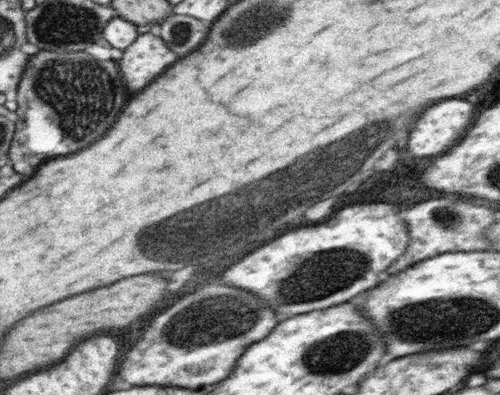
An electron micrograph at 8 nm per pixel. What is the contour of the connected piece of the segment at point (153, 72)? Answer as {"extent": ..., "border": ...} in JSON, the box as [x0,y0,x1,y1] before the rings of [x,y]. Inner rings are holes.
{"extent":[118,32,176,90],"border":[[[150,32],[138,36],[124,48],[118,64],[122,64],[121,76],[126,76],[130,90],[142,90],[152,78],[168,68],[176,56],[166,48],[164,41]]]}

